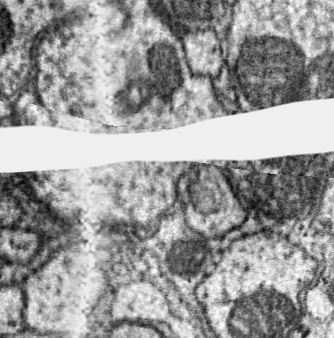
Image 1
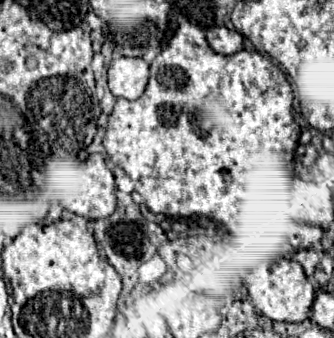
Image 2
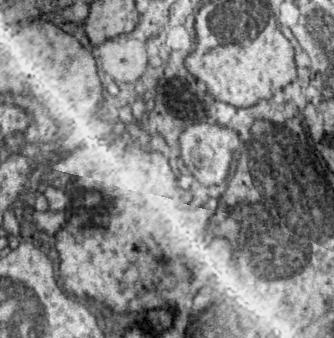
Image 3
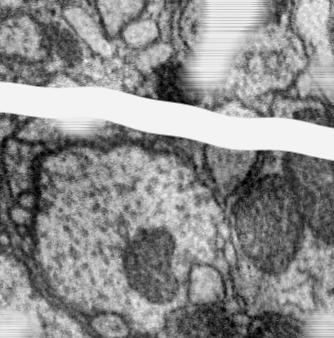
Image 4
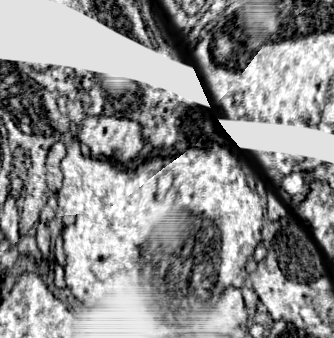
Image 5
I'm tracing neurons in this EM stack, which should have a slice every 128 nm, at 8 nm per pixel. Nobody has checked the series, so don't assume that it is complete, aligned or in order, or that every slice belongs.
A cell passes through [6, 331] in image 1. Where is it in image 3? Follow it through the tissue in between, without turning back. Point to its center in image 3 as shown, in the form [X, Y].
[8, 76]

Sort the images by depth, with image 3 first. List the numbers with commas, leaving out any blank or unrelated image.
3, 1, 2, 4, 5

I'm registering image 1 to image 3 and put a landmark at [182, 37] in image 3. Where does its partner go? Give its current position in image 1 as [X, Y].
[204, 315]

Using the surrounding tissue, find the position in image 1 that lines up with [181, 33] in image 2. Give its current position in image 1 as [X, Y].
[139, 10]

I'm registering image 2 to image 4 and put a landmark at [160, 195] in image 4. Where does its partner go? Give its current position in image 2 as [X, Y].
[162, 169]

